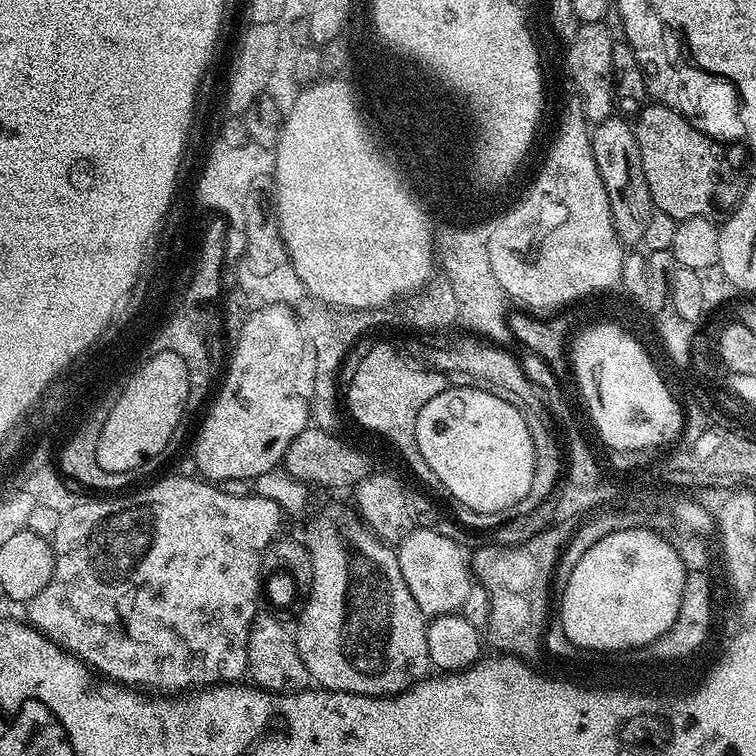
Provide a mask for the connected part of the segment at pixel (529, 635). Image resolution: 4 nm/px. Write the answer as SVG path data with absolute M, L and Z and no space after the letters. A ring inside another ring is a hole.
M566 528L557 529L554 538L546 540L530 538L526 546L502 546L489 542L485 548L470 556L470 571L475 583L482 585L490 594L490 618L486 629L486 640L493 644L497 653L517 658L532 658L546 640L548 621L548 592L553 591L551 576L558 562L556 552L563 543ZM522 552L524 556L516 556Z

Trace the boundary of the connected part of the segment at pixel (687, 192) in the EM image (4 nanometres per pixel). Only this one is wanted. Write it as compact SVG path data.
M649 102L640 109L634 120L634 127L638 150L642 150L642 174L646 178L646 186L650 186L650 198L655 211L670 214L670 218L679 222L686 218L720 218L735 209L742 195L742 188L741 185L736 185L736 176L732 173L732 164L728 161L727 154L724 153L723 143L695 128L681 112L655 102Z

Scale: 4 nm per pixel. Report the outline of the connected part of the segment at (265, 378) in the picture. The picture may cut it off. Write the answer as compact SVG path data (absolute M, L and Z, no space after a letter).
M272 302L265 305L265 308L260 308L257 312L256 309L249 311L248 320L242 326L240 336L234 340L236 349L233 352L231 349L230 359L223 373L224 385L221 386L216 401L215 396L211 401L212 409L209 410L208 417L201 422L200 433L196 436L195 471L209 482L230 479L255 481L258 476L266 474L283 461L294 438L310 424L310 417L304 413L304 404L301 404L300 396L297 396L291 382L291 374L298 366L298 356L301 353L296 323L292 322L288 312L277 308Z

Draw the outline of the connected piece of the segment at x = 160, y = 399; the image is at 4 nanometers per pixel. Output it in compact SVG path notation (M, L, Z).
M154 354L141 364L109 407L102 434L98 434L98 466L114 472L132 471L143 469L147 460L155 461L174 434L177 421L172 416L185 415L189 393L190 374L178 354Z

